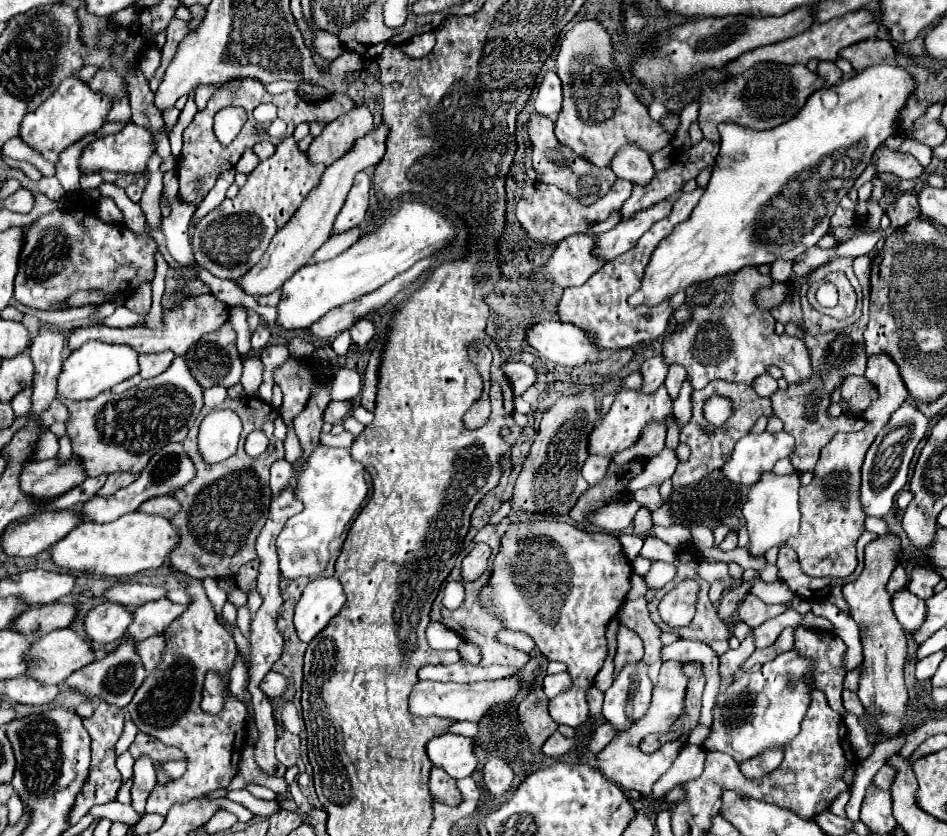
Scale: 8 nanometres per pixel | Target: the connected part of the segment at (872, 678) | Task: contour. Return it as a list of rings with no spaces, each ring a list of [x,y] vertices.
[[[892,533],[878,537],[874,543],[866,547],[864,571],[852,583],[842,587],[844,599],[850,605],[852,619],[864,629],[862,645],[864,645],[864,661],[862,661],[862,679],[858,697],[866,709],[880,709],[880,713],[872,713],[870,721],[880,725],[880,735],[886,739],[898,737],[904,731],[904,719],[908,713],[908,691],[904,685],[904,657],[906,657],[906,635],[902,625],[896,621],[892,613],[892,597],[886,591],[888,577],[892,569],[898,565],[896,553],[900,551],[900,539]]]

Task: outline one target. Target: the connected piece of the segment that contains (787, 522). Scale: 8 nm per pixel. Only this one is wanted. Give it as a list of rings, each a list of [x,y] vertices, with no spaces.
[[[794,471],[790,475],[774,475],[764,473],[760,481],[750,489],[748,501],[742,509],[748,529],[748,551],[754,557],[762,557],[770,547],[784,545],[790,537],[798,534],[800,528],[800,511],[798,511],[798,487],[800,487],[800,473]]]

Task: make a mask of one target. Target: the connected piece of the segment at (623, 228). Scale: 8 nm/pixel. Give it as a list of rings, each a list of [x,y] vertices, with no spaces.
[[[660,201],[660,205],[652,205],[652,209],[644,209],[644,213],[636,213],[636,217],[622,217],[622,221],[608,233],[598,235],[596,255],[610,261],[636,245],[636,241],[660,219],[664,219],[672,209],[670,201]]]

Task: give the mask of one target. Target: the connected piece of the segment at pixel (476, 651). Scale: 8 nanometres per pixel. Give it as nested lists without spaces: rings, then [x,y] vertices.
[[[462,641],[462,643],[460,643],[458,653],[460,653],[460,657],[464,657],[464,659],[466,659],[468,663],[472,663],[472,665],[478,665],[480,659],[482,659],[480,647],[474,645],[474,643],[468,643],[468,641]]]

